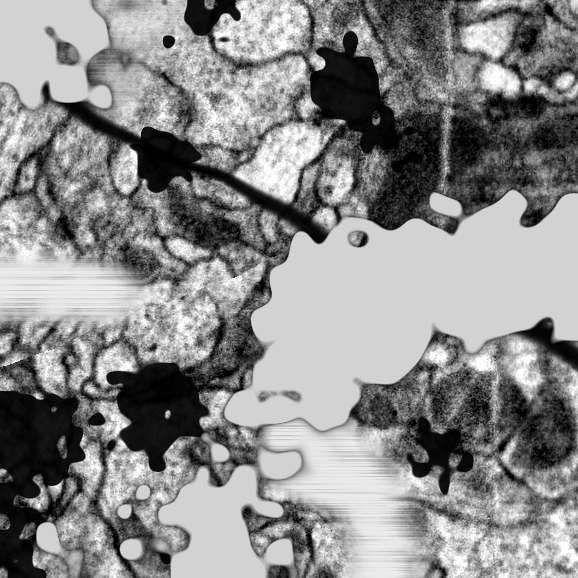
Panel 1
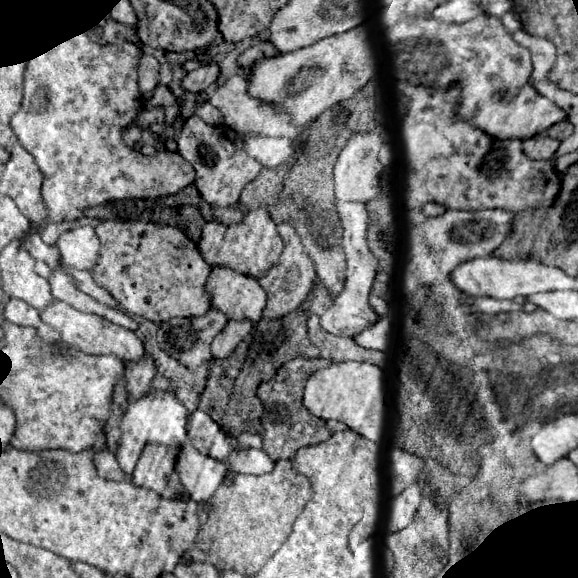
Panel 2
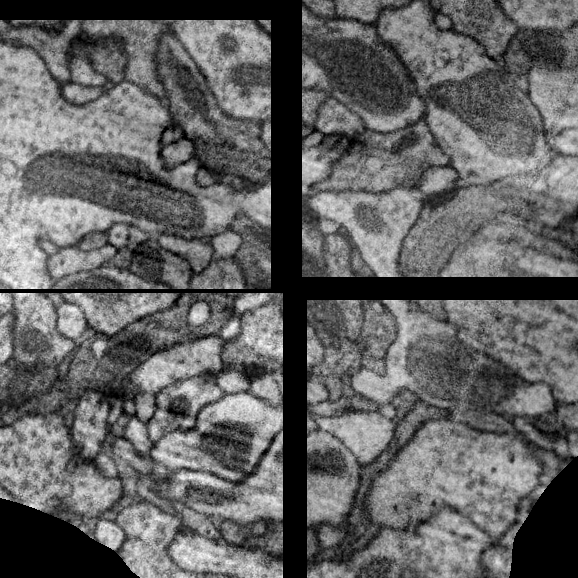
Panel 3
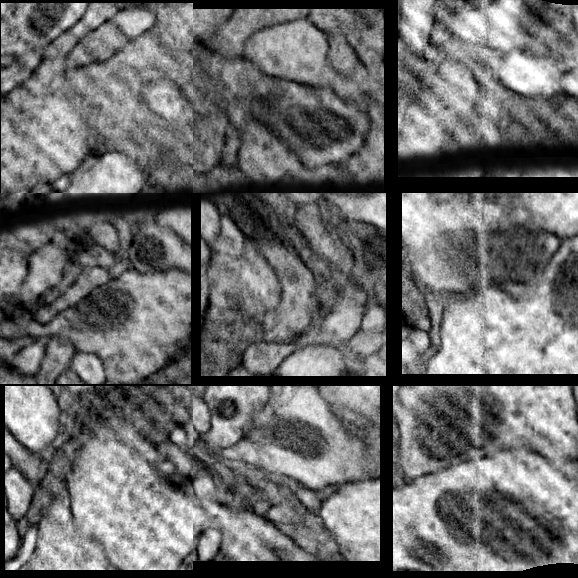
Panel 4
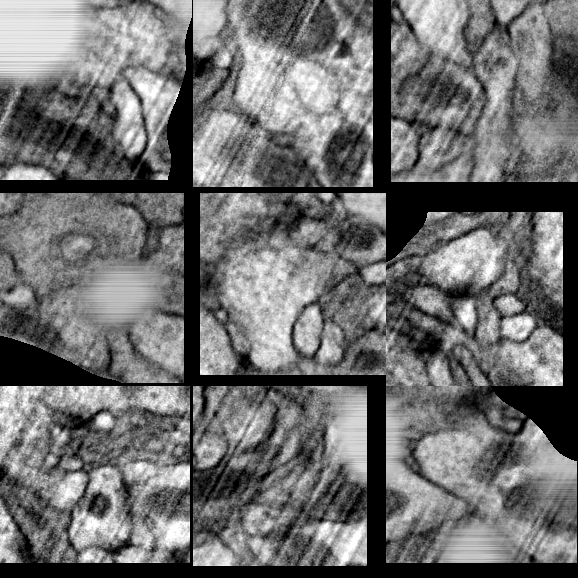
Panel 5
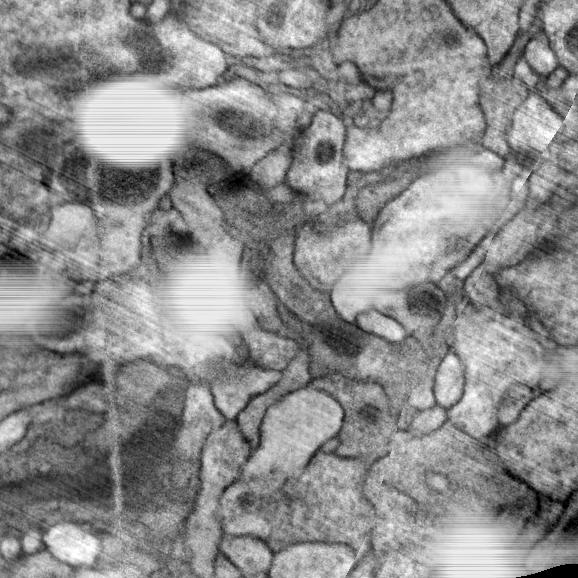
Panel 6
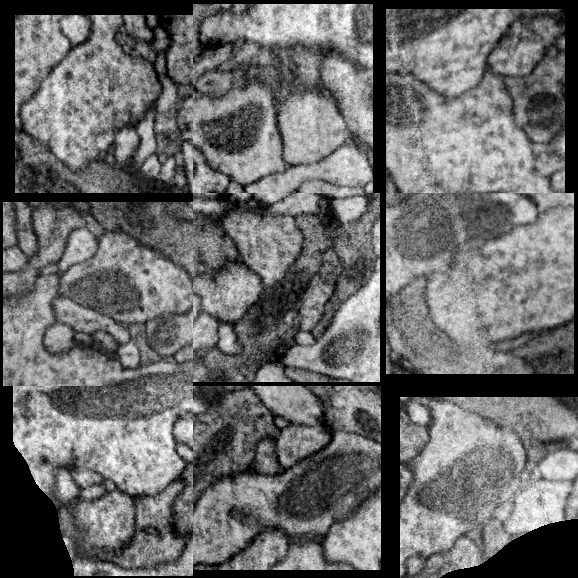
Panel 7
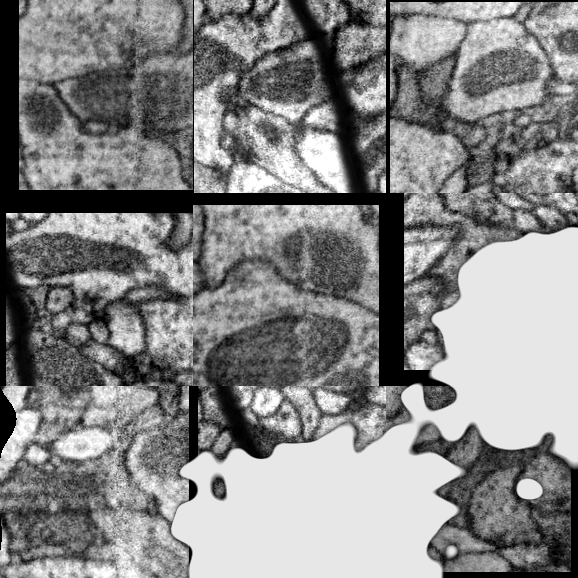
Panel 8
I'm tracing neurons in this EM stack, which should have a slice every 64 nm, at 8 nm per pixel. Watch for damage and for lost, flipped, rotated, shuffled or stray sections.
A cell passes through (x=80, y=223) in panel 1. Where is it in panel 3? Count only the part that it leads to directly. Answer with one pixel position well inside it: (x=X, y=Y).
(x=118, y=235)

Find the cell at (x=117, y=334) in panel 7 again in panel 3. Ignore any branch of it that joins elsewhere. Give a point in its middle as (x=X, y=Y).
(x=71, y=260)

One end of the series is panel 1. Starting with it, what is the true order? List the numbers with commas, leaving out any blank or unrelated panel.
1, 2, 6, 5, 4, 8, 7, 3

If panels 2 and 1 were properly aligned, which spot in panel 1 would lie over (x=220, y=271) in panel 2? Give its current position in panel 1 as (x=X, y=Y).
(x=234, y=300)

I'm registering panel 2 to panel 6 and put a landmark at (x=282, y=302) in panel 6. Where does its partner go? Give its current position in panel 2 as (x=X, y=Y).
(x=312, y=276)

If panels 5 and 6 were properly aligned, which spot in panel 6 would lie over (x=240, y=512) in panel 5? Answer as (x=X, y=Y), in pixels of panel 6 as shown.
(x=299, y=351)

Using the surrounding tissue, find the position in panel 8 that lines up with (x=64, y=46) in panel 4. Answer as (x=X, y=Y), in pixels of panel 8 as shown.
(x=517, y=207)

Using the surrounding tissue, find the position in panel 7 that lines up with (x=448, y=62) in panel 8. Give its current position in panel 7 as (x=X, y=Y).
(x=286, y=122)

